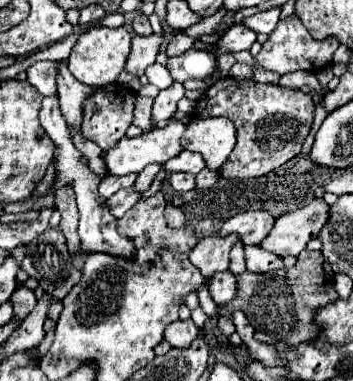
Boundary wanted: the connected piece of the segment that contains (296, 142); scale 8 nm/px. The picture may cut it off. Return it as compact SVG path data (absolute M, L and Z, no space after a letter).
M224 77L204 91L194 113L204 119L228 117L234 123L238 143L220 169L220 175L226 179L252 179L278 169L300 153L314 119L314 101L312 95L306 95L300 89Z

